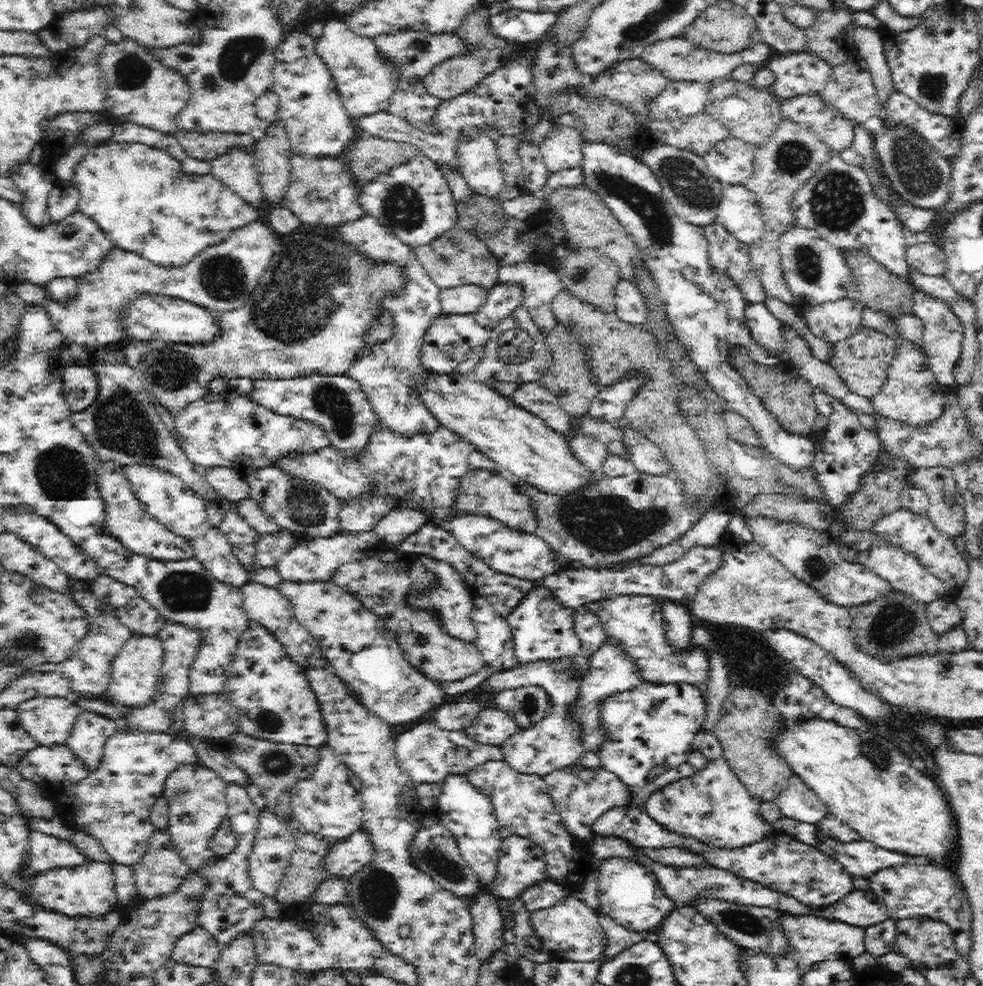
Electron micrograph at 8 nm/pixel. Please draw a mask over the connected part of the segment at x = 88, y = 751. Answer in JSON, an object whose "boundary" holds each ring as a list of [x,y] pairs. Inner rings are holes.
{"boundary":[[[83,710],[65,744],[94,770],[103,756],[106,741],[120,730],[122,727],[117,719],[96,711]]]}

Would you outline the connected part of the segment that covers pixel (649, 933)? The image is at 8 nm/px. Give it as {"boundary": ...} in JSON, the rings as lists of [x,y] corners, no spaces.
{"boundary":[[[600,913],[599,918],[608,937],[607,954],[610,957],[615,957],[639,942],[658,940],[661,937],[662,926],[650,930],[630,930],[605,914]]]}

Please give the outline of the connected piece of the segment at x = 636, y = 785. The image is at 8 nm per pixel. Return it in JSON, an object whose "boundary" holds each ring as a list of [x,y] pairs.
{"boundary":[[[646,681],[630,690],[610,694],[600,702],[600,730],[606,740],[596,752],[600,767],[617,774],[635,792],[656,778],[659,772],[666,772],[686,762],[691,752],[691,744],[701,731],[708,710],[706,695],[699,686],[688,682],[670,683],[664,686]]]}

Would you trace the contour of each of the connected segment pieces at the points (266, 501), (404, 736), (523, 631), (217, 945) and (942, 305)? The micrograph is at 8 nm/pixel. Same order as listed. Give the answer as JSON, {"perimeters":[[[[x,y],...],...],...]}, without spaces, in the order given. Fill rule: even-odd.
{"perimeters":[[[[277,464],[252,470],[246,473],[245,479],[250,483],[252,499],[259,508],[293,535],[326,538],[339,530],[337,515],[341,500],[321,484],[300,478]]],[[[423,720],[411,729],[399,734],[396,738],[395,753],[399,765],[417,783],[441,785],[449,776],[462,776],[476,764],[488,761],[502,761],[504,755],[501,747],[480,744],[462,731],[442,730],[431,720]]],[[[542,587],[530,593],[530,596],[506,618],[515,633],[516,657],[521,664],[546,661],[548,664],[564,665],[565,676],[568,676],[570,681],[582,682],[591,675],[591,654],[584,652],[582,642],[573,629],[575,615],[574,609],[560,606],[560,603],[552,599]]],[[[198,925],[176,939],[171,958],[198,966],[212,966],[220,958],[223,945],[208,930]]],[[[917,289],[914,294],[914,300],[915,305],[912,314],[919,316],[924,321],[922,345],[927,356],[928,367],[930,367],[930,371],[934,374],[940,385],[956,391],[960,386],[956,376],[954,376],[954,368],[958,366],[958,360],[962,356],[964,326],[962,326],[958,316],[952,312],[950,305],[943,299],[933,297]]]]}

